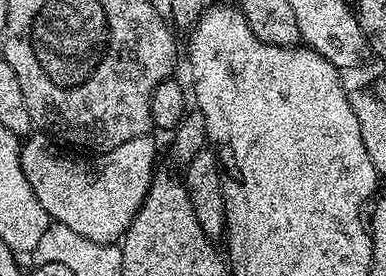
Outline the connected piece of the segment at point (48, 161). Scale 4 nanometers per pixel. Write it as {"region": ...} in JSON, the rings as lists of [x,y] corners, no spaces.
{"region":[[[34,133],[21,144],[22,168],[24,177],[28,177],[28,185],[36,193],[36,199],[50,215],[55,223],[63,223],[80,237],[94,242],[113,244],[121,240],[126,230],[132,225],[136,213],[144,205],[144,197],[152,185],[156,174],[154,162],[158,159],[158,147],[150,135],[141,135],[132,141],[124,141],[124,145],[116,145],[116,149],[91,154],[86,159],[77,159],[74,155],[65,155],[54,147],[49,147],[47,136]]]}

